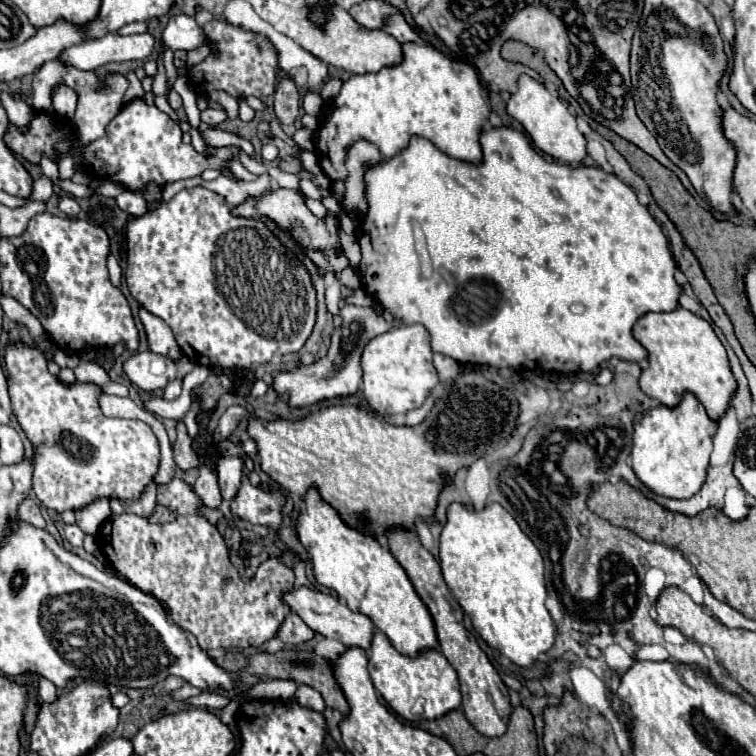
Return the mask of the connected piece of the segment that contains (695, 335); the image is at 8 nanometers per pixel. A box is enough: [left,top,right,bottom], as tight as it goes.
[633,307,735,419]

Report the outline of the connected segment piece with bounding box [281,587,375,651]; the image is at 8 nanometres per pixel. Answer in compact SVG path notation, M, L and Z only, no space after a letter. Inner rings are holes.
M295 587L293 591L285 591L283 593L283 603L295 613L299 615L315 633L327 637L327 639L337 639L343 641L345 647L361 647L361 649L369 649L371 647L371 637L375 631L375 625L371 623L371 619L363 613L355 613L351 611L345 603L341 603L337 597L329 595L329 593L321 593L309 587Z

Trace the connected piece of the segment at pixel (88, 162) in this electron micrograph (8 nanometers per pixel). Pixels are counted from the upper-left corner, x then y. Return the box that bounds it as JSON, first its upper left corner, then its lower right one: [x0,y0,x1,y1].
[81,99,239,191]

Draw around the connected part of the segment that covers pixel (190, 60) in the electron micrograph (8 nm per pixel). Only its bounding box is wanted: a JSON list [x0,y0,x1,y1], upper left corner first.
[187,45,209,69]

